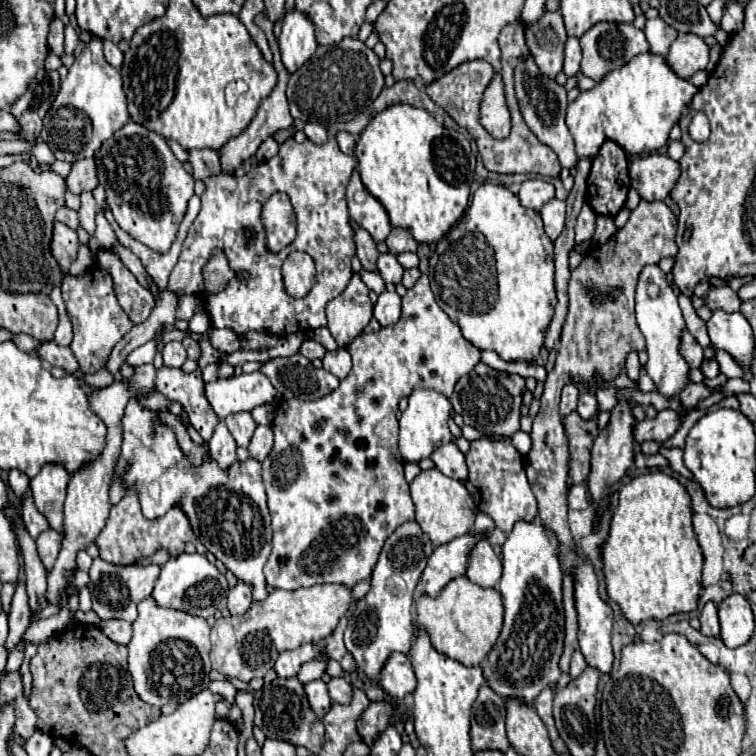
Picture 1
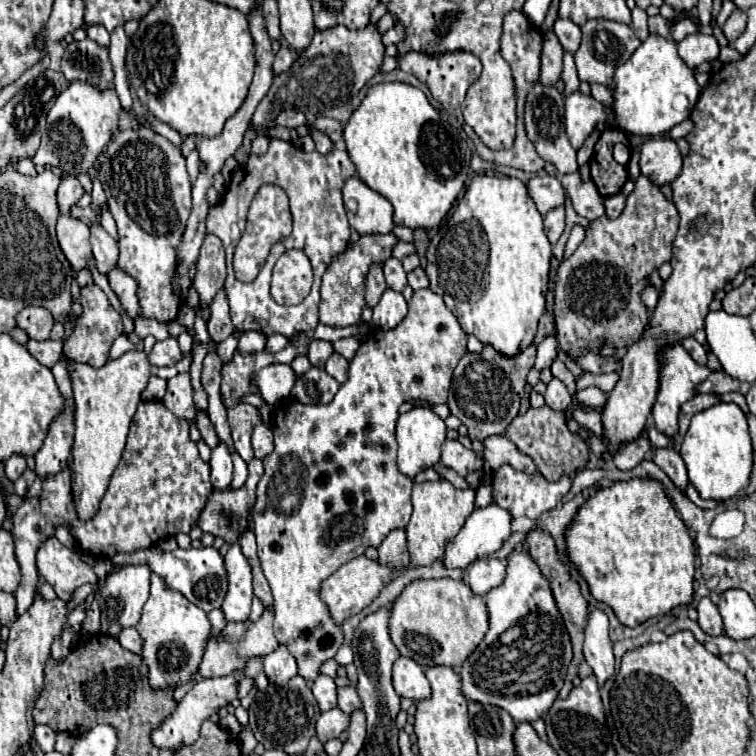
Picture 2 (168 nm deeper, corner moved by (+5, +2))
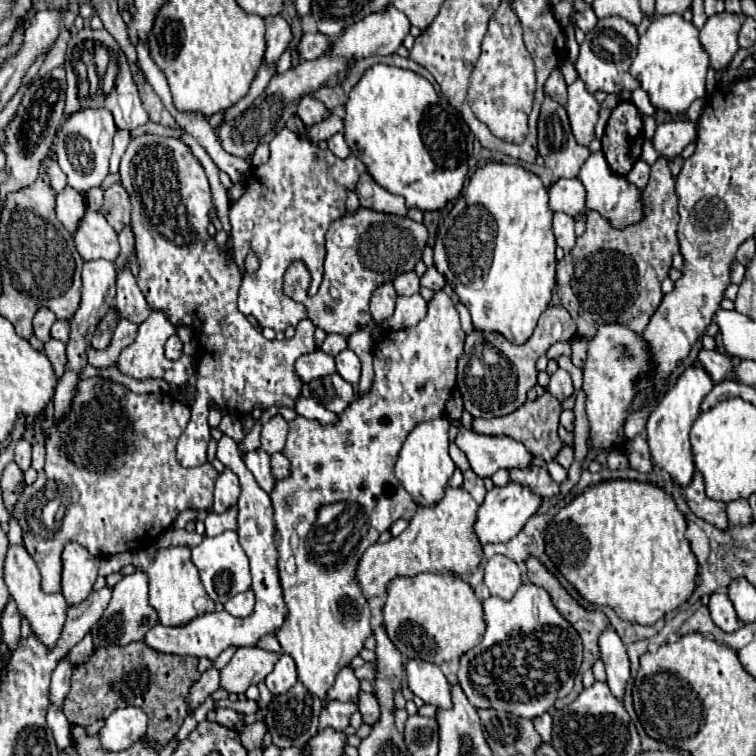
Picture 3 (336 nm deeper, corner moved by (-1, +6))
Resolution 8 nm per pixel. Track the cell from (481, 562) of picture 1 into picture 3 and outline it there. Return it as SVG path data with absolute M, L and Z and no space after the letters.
M496 554L494 558L488 560L484 568L484 584L488 586L492 596L500 596L502 600L512 600L522 582L524 582L522 570L510 558Z

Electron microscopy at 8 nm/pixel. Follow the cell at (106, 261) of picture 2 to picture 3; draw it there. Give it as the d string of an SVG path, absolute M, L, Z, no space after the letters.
M124 268L118 274L118 294L116 294L116 310L120 318L126 318L134 324L142 324L146 320L146 316L150 314L150 306L144 298L144 294L140 292L132 272L128 268Z

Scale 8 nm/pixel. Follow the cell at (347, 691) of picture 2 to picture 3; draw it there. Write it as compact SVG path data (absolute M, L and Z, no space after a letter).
M360 692L360 702L358 702L358 710L362 712L362 718L366 724L374 724L378 722L380 718L380 704L376 700L374 694L366 694L366 692Z

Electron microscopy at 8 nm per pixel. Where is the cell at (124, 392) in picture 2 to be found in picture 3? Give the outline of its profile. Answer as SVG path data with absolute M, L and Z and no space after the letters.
M152 310L150 316L140 324L138 328L138 336L136 340L126 348L122 350L120 358L118 358L118 370L122 374L128 374L128 376L134 376L138 380L144 380L144 378L164 378L172 390L178 390L182 392L186 388L186 382L190 378L188 370L190 366L186 362L172 362L172 360L166 360L164 356L164 344L166 340L176 334L176 328L174 324L170 322L168 314L164 310Z

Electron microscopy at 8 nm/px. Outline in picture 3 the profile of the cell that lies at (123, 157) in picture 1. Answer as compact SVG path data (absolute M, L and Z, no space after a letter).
M144 134L130 142L126 148L122 162L120 162L120 176L122 186L130 192L132 202L132 228L136 234L136 258L140 264L138 272L138 286L142 294L146 296L150 308L162 308L168 312L170 322L174 326L188 326L196 334L196 390L194 390L194 402L192 418L182 432L176 448L176 458L180 466L194 468L208 462L206 448L210 442L210 426L208 426L208 410L210 406L216 406L222 414L230 414L236 418L252 414L250 410L260 408L266 410L270 406L286 406L294 408L300 392L302 392L302 380L294 372L294 364L302 354L310 354L316 350L314 346L314 324L306 318L296 326L296 336L286 340L266 340L248 320L246 316L236 308L238 288L242 284L242 270L238 268L234 256L228 256L228 248L218 248L216 238L208 234L210 224L210 208L212 208L212 190L208 184L208 178L204 174L204 168L200 162L192 156L190 148L178 140L178 138L164 138L164 136L152 136Z

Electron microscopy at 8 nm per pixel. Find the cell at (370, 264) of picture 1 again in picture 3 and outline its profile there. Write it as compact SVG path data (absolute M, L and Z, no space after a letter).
M382 284L374 292L374 296L370 300L370 312L372 312L372 318L374 318L376 324L382 322L382 320L386 320L386 318L390 318L394 314L396 298L398 298L398 294L396 294L396 290L394 290L392 284Z

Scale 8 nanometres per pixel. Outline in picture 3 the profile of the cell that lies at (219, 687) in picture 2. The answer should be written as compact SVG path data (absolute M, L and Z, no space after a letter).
M242 646L236 650L232 660L222 668L220 686L234 694L246 692L248 686L258 684L272 672L272 668L280 656L282 656L282 652L268 652L258 646L254 646L254 648Z

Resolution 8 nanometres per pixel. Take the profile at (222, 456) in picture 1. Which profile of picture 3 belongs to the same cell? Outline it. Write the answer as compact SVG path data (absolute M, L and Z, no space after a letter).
M226 468L218 480L216 480L216 490L214 490L214 512L222 514L228 508L232 508L238 500L238 492L240 492L240 484L238 484L238 476L234 476L234 472L230 468Z

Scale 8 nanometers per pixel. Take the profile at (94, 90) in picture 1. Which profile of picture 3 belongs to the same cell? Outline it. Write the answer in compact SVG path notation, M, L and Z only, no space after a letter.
M86 110L76 112L62 124L58 132L58 164L68 176L68 186L86 194L90 188L102 186L108 176L108 162L112 154L112 136L116 132L114 118L106 110Z

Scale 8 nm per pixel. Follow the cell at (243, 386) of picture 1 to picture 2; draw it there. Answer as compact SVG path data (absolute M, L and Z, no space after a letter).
M270 364L256 372L250 382L252 386L256 386L258 396L266 404L276 406L290 396L294 384L294 370L290 368L290 364Z

